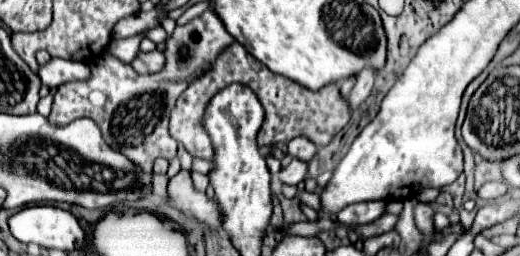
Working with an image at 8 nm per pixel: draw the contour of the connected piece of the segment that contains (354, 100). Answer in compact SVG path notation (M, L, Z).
M363 70L363 72L359 72L355 86L353 86L351 94L347 96L347 102L349 102L351 110L359 108L361 102L367 100L367 96L369 96L371 90L373 90L373 80L375 80L375 72L371 72L371 70Z

